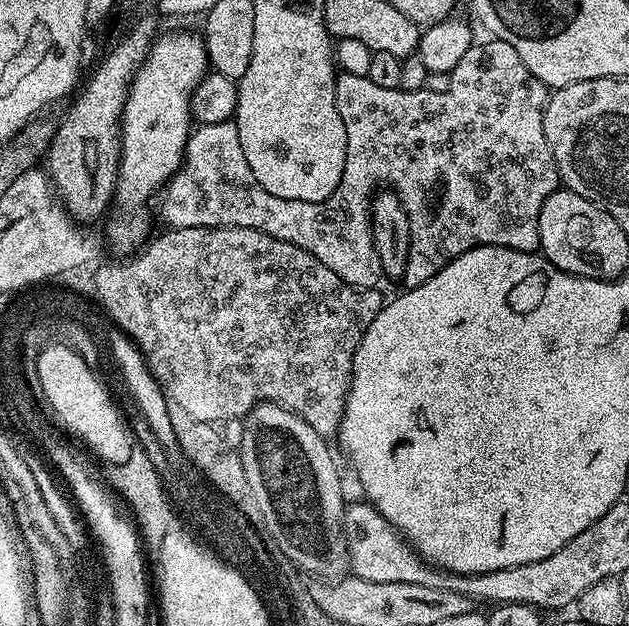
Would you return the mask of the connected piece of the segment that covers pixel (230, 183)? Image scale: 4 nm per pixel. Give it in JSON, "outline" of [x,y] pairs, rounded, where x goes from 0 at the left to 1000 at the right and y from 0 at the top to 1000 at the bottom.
{"outline":[[[773,61],[773,65],[749,70],[744,86],[725,99],[722,113],[715,117],[719,137],[712,144],[688,147],[677,139],[668,144],[642,144],[638,141],[612,141],[598,137],[582,121],[568,121],[544,115],[536,123],[531,142],[534,144],[534,169],[541,176],[541,188],[550,203],[550,257],[547,259],[547,278],[542,291],[534,297],[534,304],[517,319],[504,326],[502,323],[471,323],[469,319],[453,319],[439,316],[439,310],[426,310],[407,284],[401,284],[401,272],[394,272],[394,252],[388,252],[388,240],[382,235],[382,214],[375,208],[370,195],[358,192],[342,198],[315,198],[304,209],[296,228],[296,251],[289,254],[289,262],[283,267],[283,276],[264,292],[262,300],[254,308],[258,318],[258,351],[272,366],[280,364],[405,364],[432,380],[445,380],[452,387],[464,387],[483,399],[490,399],[528,438],[541,438],[547,450],[553,450],[563,460],[601,460],[607,446],[607,427],[604,425],[604,406],[598,406],[595,391],[595,375],[588,359],[588,326],[598,304],[612,302],[618,297],[631,307],[639,318],[639,327],[652,340],[652,387],[649,427],[639,446],[644,462],[671,457],[674,450],[684,449],[700,431],[723,415],[731,406],[741,404],[750,396],[763,393],[801,393],[814,399],[828,403],[855,403],[859,387],[859,335],[865,323],[878,308],[886,307],[890,299],[890,283],[887,267],[881,257],[878,240],[871,233],[871,220],[865,220],[865,176],[871,158],[871,142],[860,134],[849,120],[827,99],[827,86],[808,73],[808,67]]]}

